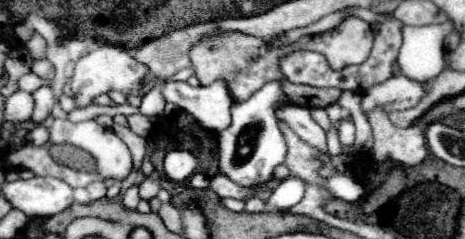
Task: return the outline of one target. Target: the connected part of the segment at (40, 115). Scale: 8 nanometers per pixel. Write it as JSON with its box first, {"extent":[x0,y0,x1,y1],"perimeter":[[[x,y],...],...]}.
{"extent":[31,87,55,125],"perimeter":[[[41,87],[41,89],[33,91],[33,99],[35,99],[35,113],[33,113],[31,121],[37,125],[51,115],[55,99],[53,99],[53,91],[49,87]]]}

